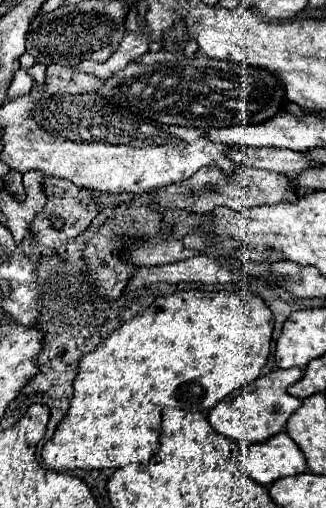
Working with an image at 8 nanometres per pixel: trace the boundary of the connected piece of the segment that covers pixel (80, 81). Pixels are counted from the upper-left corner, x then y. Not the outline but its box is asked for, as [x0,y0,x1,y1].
[44,64,106,94]

